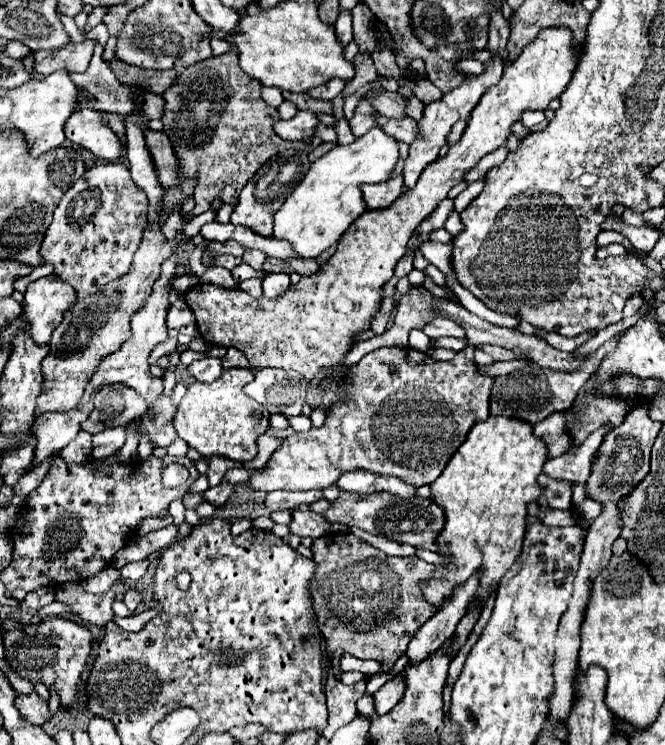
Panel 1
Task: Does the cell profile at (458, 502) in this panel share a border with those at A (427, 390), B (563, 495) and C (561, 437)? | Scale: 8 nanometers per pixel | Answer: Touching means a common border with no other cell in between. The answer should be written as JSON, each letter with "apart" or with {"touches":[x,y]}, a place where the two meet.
{"A":{"touches":[458,448]},"B":{"touches":[540,486]},"C":{"touches":[540,439]}}

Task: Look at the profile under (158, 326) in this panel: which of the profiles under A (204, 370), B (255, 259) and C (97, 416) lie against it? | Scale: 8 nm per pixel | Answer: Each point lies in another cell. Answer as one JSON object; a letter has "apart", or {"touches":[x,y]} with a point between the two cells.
{"A":"apart","B":"apart","C":{"touches":[124,385]}}

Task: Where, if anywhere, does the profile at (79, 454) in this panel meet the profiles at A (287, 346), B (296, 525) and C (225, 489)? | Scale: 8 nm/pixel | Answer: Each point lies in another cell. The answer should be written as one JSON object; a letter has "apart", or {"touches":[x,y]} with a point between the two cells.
{"A":"apart","B":"apart","C":"apart"}

